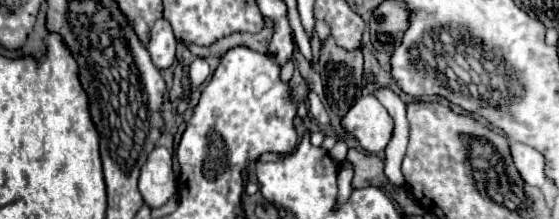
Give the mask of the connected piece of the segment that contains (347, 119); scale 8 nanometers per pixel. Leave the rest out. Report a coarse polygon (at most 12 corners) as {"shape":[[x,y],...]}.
{"shape":[[374,95],[360,97],[342,127],[368,153],[384,151],[392,119]]}

